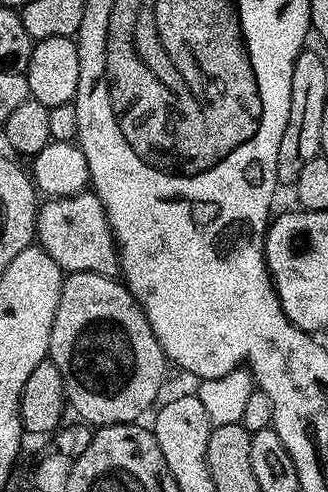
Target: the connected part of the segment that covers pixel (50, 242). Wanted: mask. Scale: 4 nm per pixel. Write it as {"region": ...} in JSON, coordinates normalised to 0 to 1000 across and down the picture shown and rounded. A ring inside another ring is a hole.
{"region":[[[284,390],[192,402],[143,400],[116,423],[110,492],[134,504],[134,512],[146,512],[146,520],[159,520],[159,528],[171,528],[192,553],[280,553],[338,561],[363,555],[360,494],[348,490],[317,415]]]}

